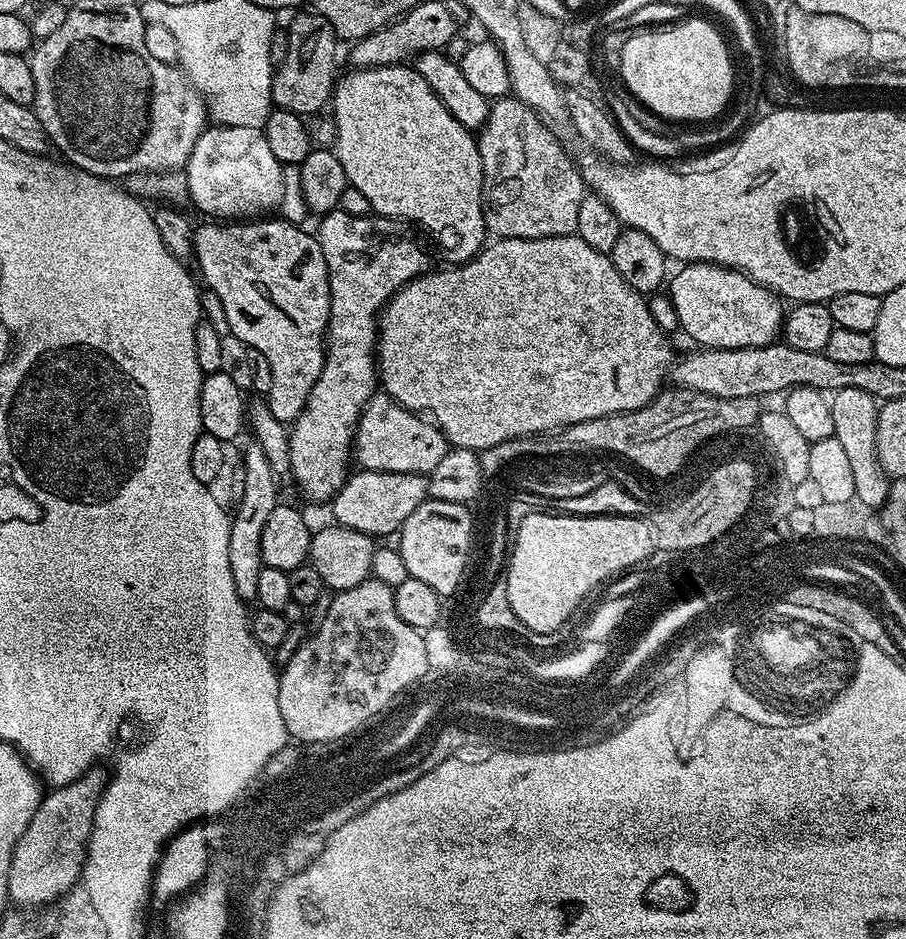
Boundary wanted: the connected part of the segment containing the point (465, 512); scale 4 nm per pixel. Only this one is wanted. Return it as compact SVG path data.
M429 498L418 506L418 510L414 510L414 514L410 514L410 518L406 518L399 530L398 547L409 576L418 578L418 582L426 582L426 586L430 586L430 590L437 592L441 598L450 597L459 579L472 515L468 504Z

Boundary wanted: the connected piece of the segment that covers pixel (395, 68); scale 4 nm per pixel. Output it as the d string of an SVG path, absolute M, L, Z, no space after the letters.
M391 64L389 68L361 68L349 71L349 76L341 75L333 91L330 101L330 113L336 119L336 145L334 151L342 162L342 170L346 170L346 178L349 185L360 190L367 201L370 202L372 212L378 216L395 218L397 221L413 220L416 224L421 224L430 235L436 239L438 247L444 251L445 261L464 264L471 260L473 256L479 254L480 249L485 247L486 229L484 227L484 171L482 170L482 158L480 157L480 146L477 137L469 129L464 128L453 118L450 110L442 106L440 99L430 90L430 86L425 82L415 67Z

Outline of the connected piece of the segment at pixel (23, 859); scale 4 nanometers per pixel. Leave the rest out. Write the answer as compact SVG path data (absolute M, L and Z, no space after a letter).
M103 767L91 768L74 782L52 788L41 799L38 810L30 818L26 830L12 852L8 871L8 898L24 910L40 910L67 896L81 883L89 855L92 823L100 795L110 779Z

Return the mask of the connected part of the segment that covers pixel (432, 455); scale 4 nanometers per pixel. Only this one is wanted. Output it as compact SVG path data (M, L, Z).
M383 390L373 392L368 403L360 411L360 421L356 423L356 439L354 441L354 460L361 469L382 470L394 474L431 474L434 466L446 458L450 445L445 436L431 419L411 412L394 398L390 398Z

